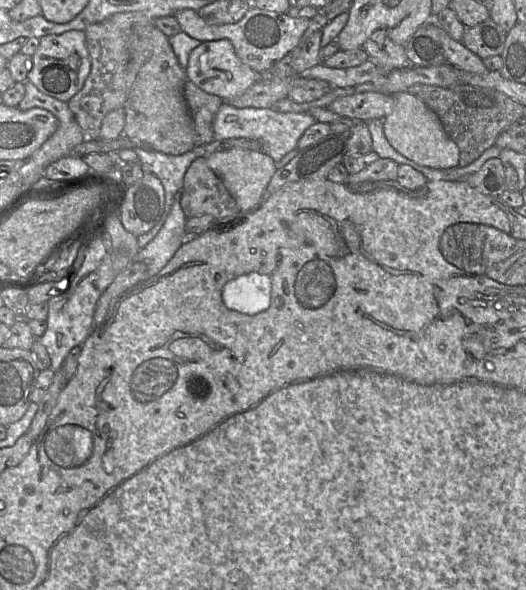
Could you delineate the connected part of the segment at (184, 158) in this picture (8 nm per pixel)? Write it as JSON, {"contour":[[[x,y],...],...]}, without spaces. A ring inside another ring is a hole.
{"contour":[[[132,149],[146,172],[150,172],[161,181],[165,191],[164,211],[155,224],[148,232],[137,237],[138,245],[144,248],[159,232],[168,217],[173,202],[179,195],[184,181],[184,175],[190,164],[196,159],[192,151],[181,155],[169,155],[152,149]]]}

